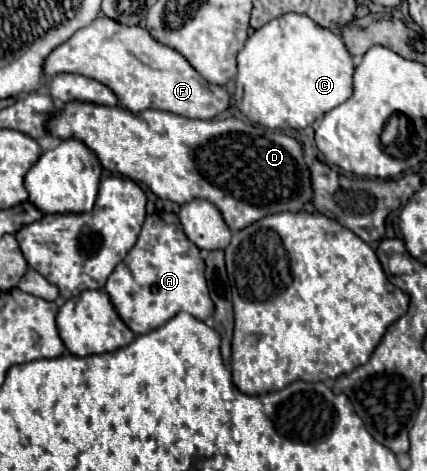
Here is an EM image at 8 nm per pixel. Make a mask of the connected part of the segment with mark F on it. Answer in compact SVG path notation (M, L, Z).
M107 17L79 29L47 57L45 75L53 77L57 73L77 73L107 85L131 113L159 109L189 119L213 119L229 107L225 87L207 83L179 53L169 55L169 47L151 39L147 29L127 27Z

